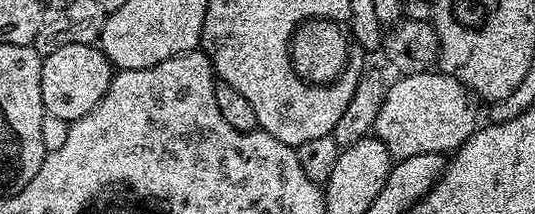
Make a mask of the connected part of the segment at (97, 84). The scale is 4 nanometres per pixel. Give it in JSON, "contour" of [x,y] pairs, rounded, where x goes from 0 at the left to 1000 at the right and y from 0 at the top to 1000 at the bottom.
{"contour":[[[163,201],[116,210],[116,229],[101,229],[101,248],[79,276],[79,472],[84,523],[129,565],[151,556],[183,491],[183,472],[191,472],[211,346],[209,290],[191,252],[185,215]]]}

